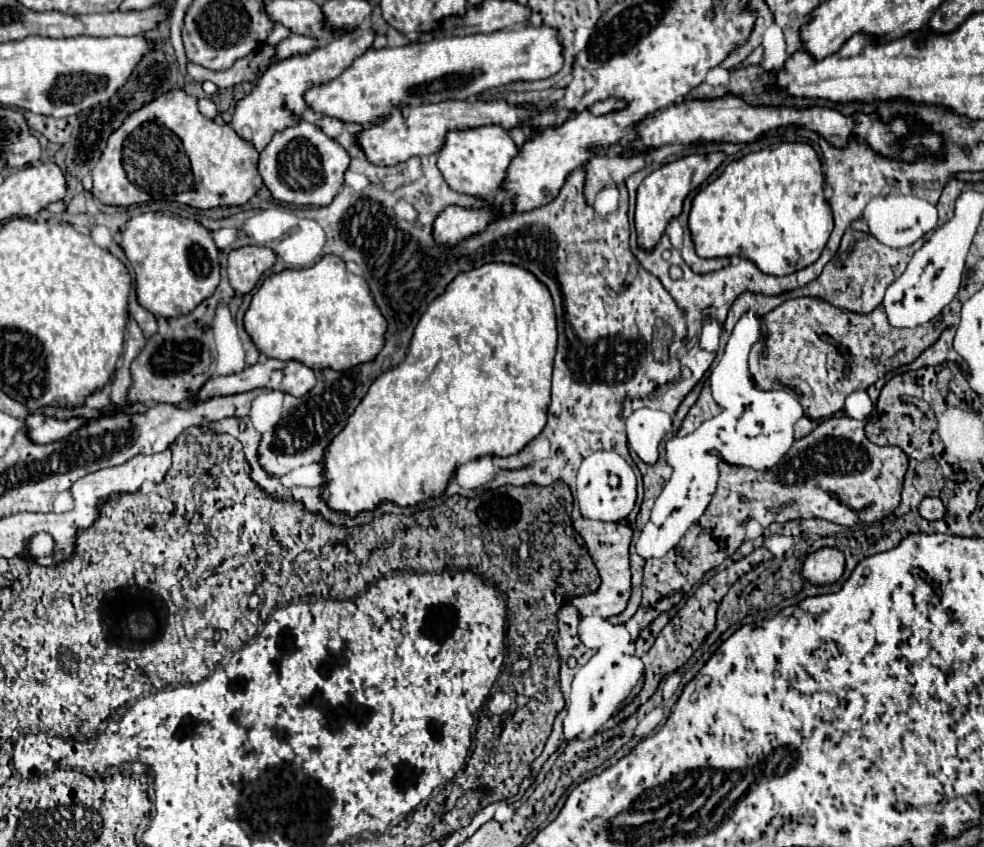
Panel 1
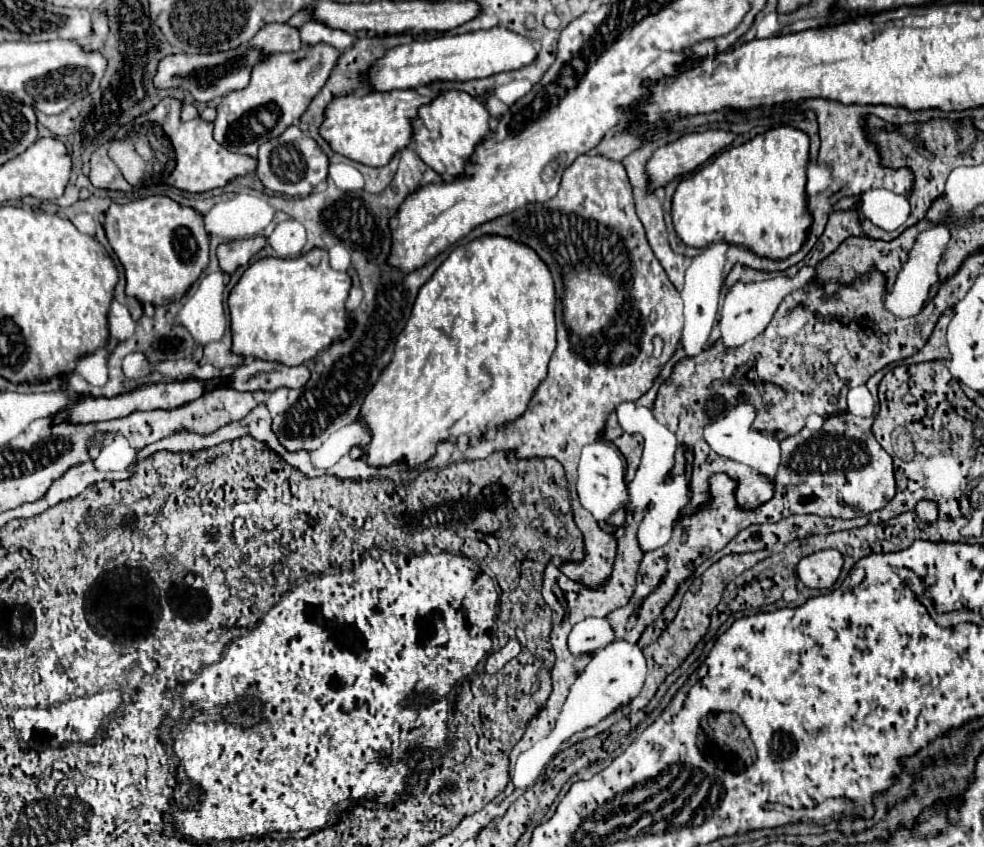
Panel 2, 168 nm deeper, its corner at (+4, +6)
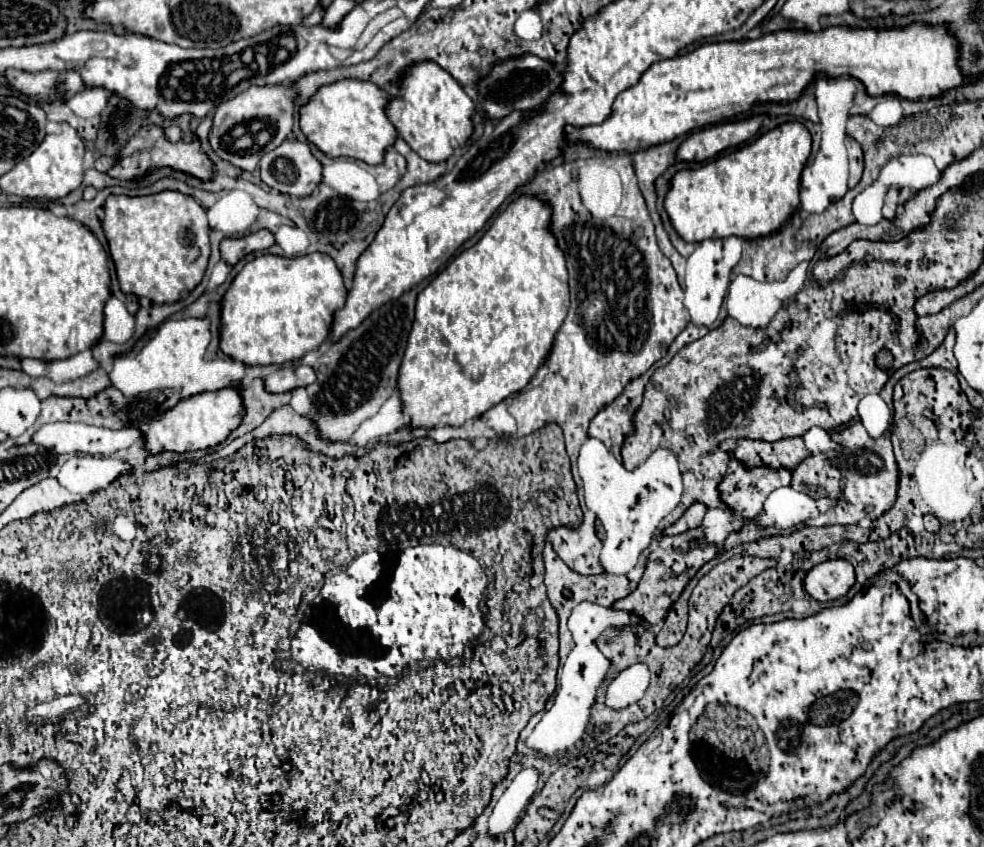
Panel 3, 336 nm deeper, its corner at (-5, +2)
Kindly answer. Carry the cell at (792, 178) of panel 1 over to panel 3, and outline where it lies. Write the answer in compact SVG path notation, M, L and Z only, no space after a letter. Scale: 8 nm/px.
M794 120L700 168L678 172L664 202L674 230L686 242L728 236L750 240L774 234L798 208L802 166L810 152L812 136L806 126Z

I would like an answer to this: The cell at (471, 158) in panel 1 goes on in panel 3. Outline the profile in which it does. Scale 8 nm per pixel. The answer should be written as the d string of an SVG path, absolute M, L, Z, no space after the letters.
M420 62L406 70L400 82L400 94L390 100L386 114L398 128L398 134L426 162L446 162L454 154L452 142L464 148L474 134L476 106L462 86L438 64Z

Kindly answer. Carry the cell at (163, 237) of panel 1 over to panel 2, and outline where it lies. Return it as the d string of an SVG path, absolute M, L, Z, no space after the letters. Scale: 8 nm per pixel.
M147 196L141 200L131 200L127 204L111 204L105 212L103 228L115 256L125 268L125 292L141 302L159 306L165 302L181 300L189 286L209 264L209 234L205 232L203 216L197 210L171 200L169 196Z

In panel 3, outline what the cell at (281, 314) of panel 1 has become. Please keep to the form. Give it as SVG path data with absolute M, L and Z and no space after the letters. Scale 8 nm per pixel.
M314 252L300 258L284 258L274 254L256 256L238 272L224 296L220 348L226 356L250 366L302 360L308 352L318 350L326 342L330 336L330 326L334 324L334 314L344 306L346 296L348 290L344 286L344 278L328 254Z

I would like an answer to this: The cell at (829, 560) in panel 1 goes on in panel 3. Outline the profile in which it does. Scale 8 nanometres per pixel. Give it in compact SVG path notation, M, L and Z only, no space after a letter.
M844 558L826 560L814 566L804 578L806 592L820 602L844 596L852 588L852 584L854 584L854 566Z

